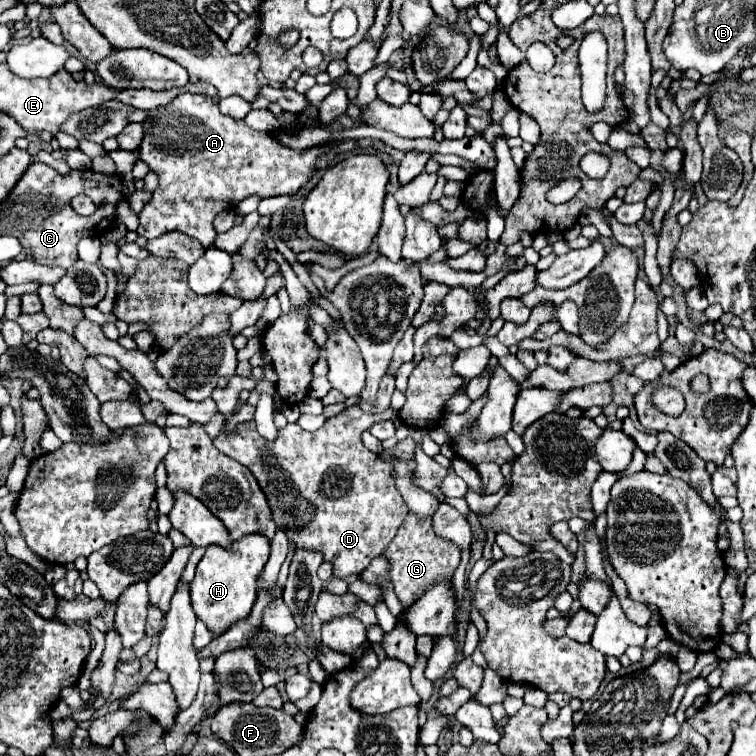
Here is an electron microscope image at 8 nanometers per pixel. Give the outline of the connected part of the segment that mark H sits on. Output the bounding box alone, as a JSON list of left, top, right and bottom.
[190,535,270,637]

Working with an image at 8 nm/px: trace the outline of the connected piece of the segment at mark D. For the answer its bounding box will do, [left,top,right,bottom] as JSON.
[214,405,408,579]

